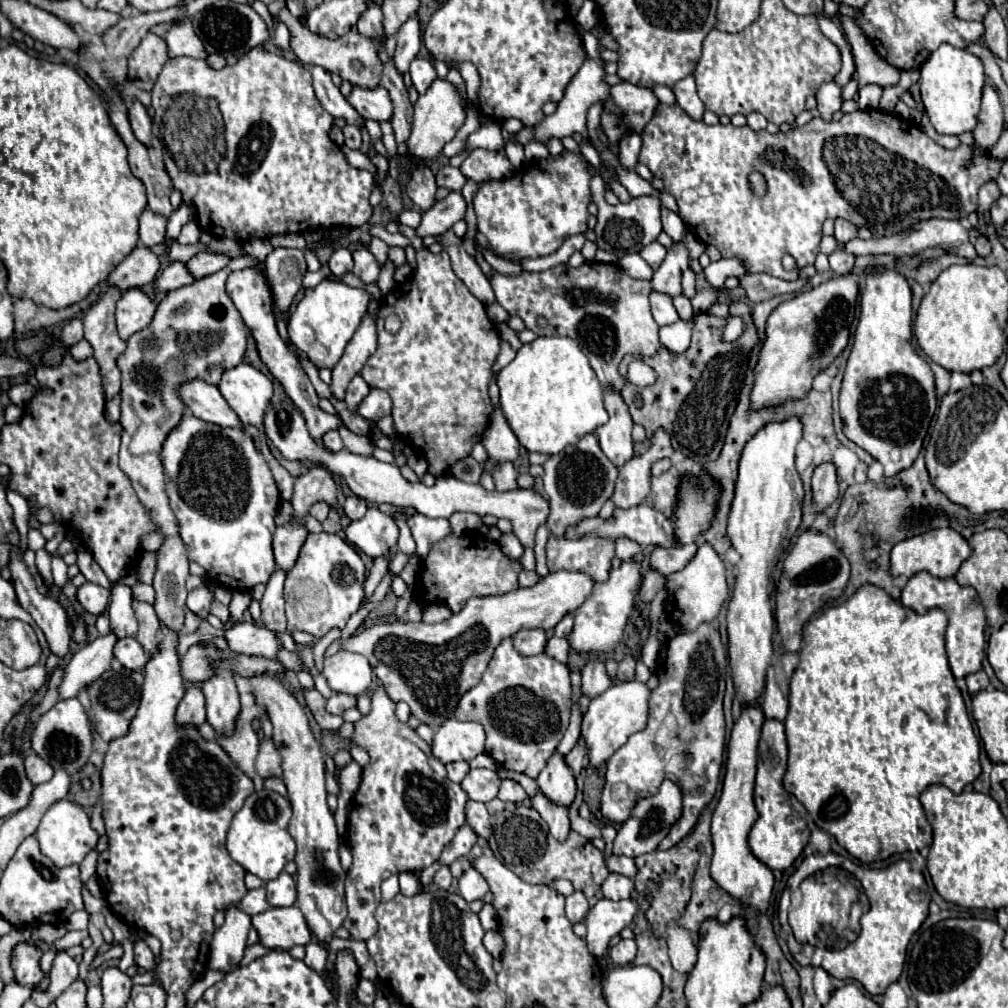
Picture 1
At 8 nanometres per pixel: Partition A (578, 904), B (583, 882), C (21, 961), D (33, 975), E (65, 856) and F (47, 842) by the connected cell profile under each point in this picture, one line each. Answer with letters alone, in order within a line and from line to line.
A
B
C D
E F

